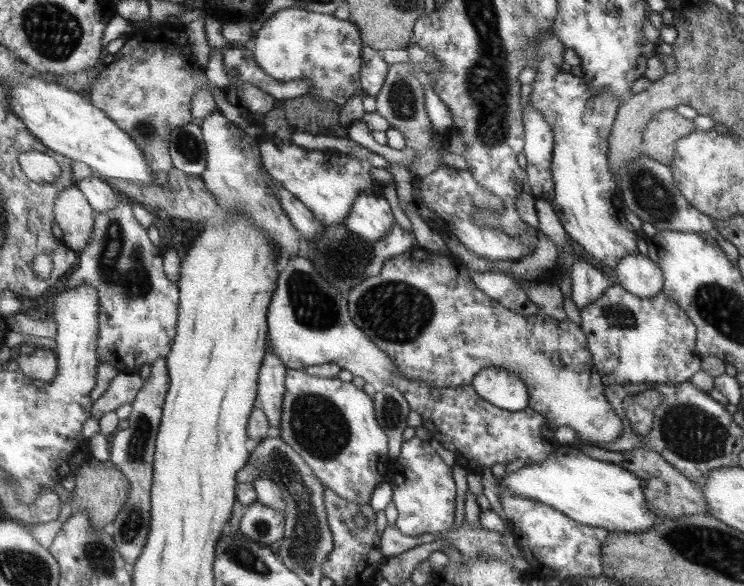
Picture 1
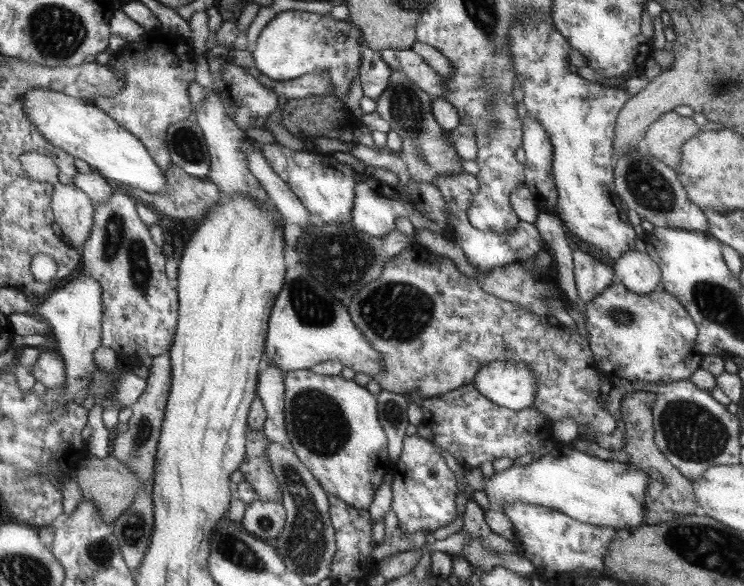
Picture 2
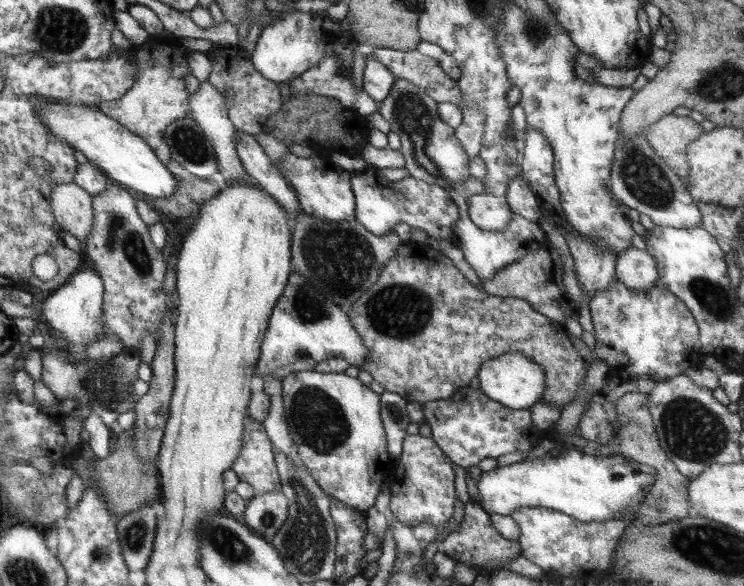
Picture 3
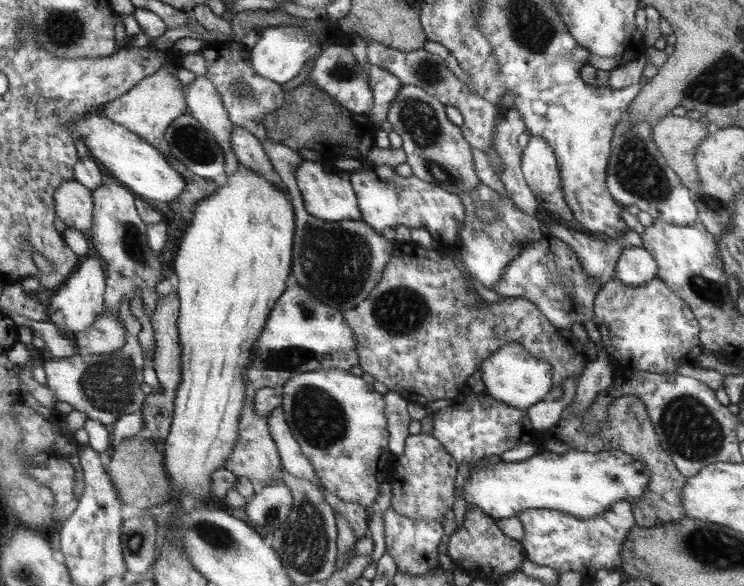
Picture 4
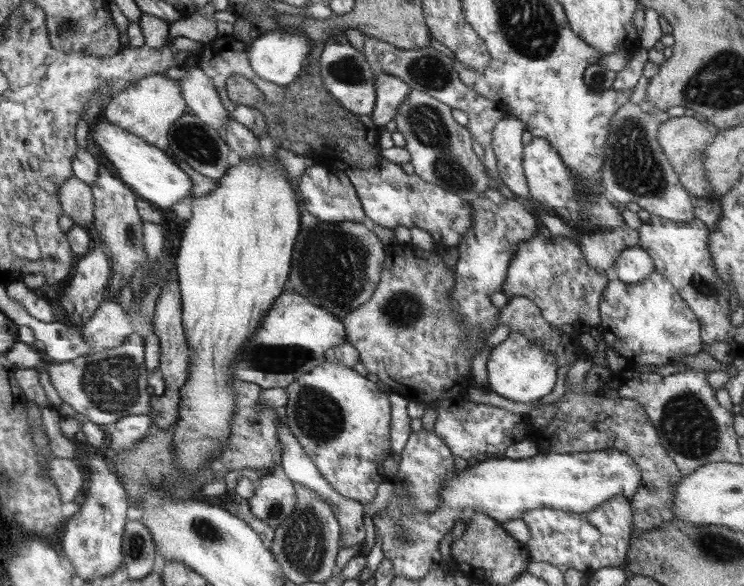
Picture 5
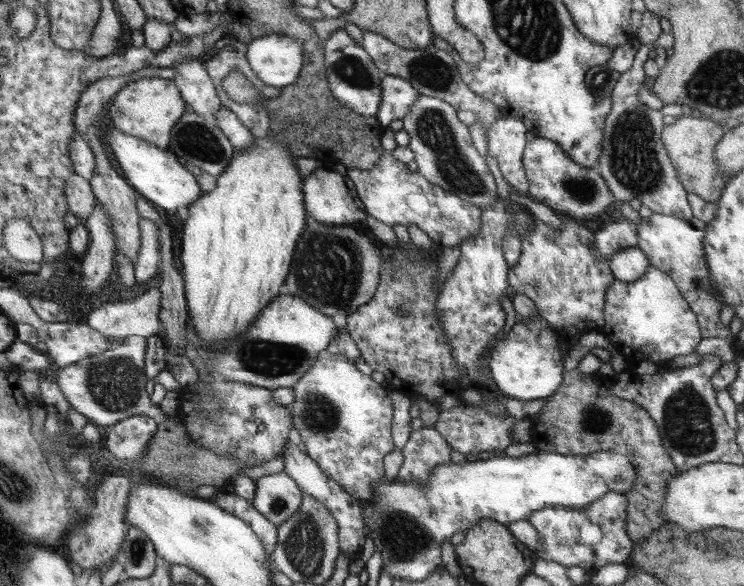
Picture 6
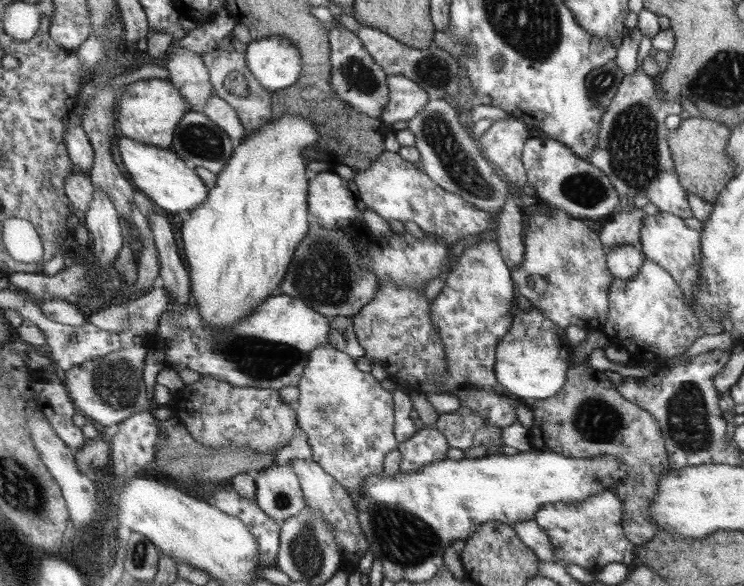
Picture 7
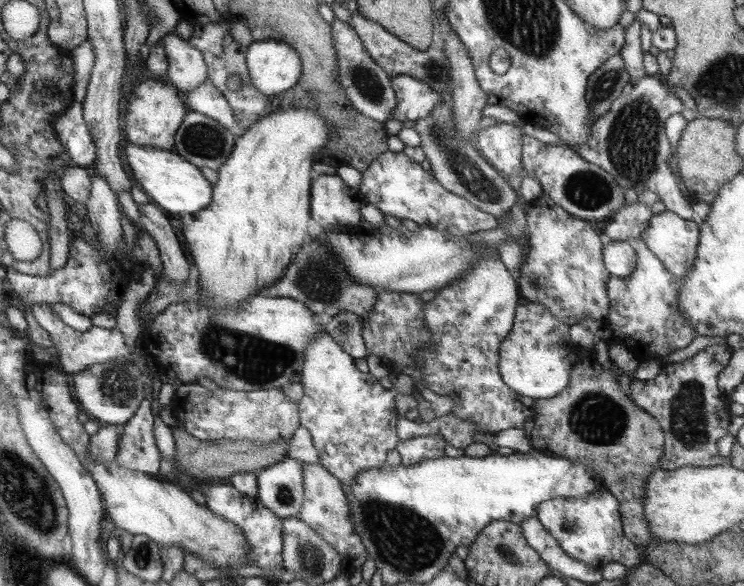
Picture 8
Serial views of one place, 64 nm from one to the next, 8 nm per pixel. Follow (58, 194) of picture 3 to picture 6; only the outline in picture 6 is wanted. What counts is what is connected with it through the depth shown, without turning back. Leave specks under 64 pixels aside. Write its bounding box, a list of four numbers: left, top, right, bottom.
[66,175,96,222]

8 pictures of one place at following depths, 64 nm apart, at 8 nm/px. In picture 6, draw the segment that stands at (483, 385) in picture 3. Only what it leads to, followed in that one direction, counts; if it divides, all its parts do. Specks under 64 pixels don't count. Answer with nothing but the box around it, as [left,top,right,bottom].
[488,314,562,400]

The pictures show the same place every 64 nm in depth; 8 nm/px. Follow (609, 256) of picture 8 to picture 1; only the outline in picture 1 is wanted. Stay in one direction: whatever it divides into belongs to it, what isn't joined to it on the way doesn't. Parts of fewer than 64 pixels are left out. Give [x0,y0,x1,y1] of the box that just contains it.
[616,252,665,298]

